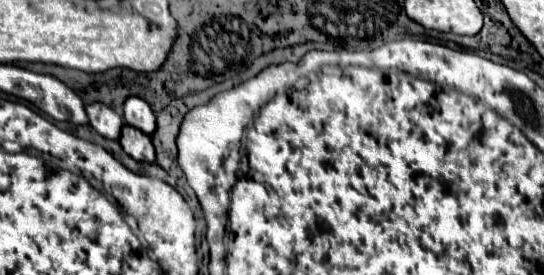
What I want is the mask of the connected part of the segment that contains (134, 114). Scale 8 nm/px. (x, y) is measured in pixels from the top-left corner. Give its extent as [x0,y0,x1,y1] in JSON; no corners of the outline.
[125,96,157,136]

